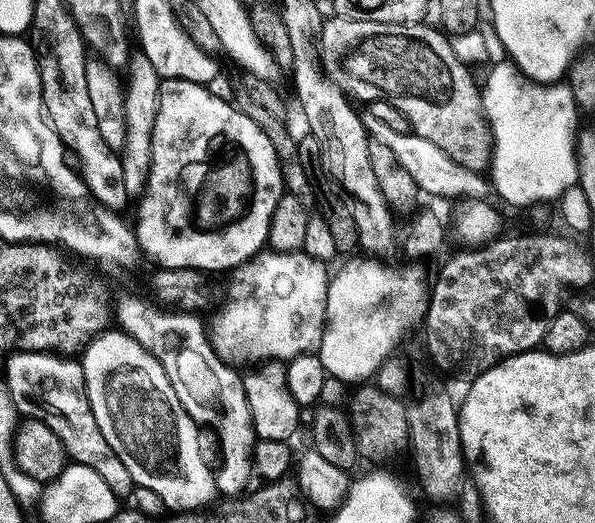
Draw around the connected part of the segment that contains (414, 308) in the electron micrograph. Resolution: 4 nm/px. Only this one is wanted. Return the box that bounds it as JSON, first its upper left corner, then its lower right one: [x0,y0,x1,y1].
[316,256,428,384]

